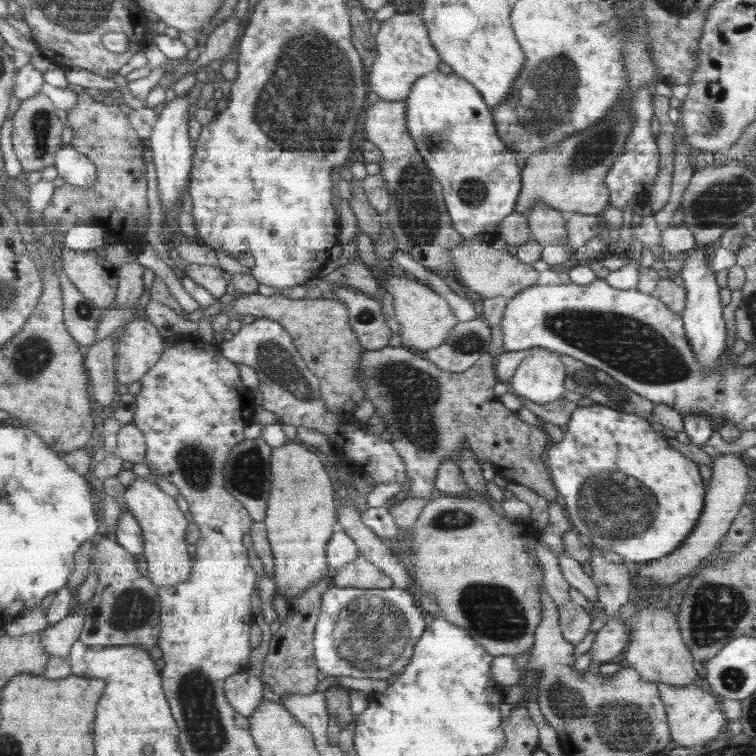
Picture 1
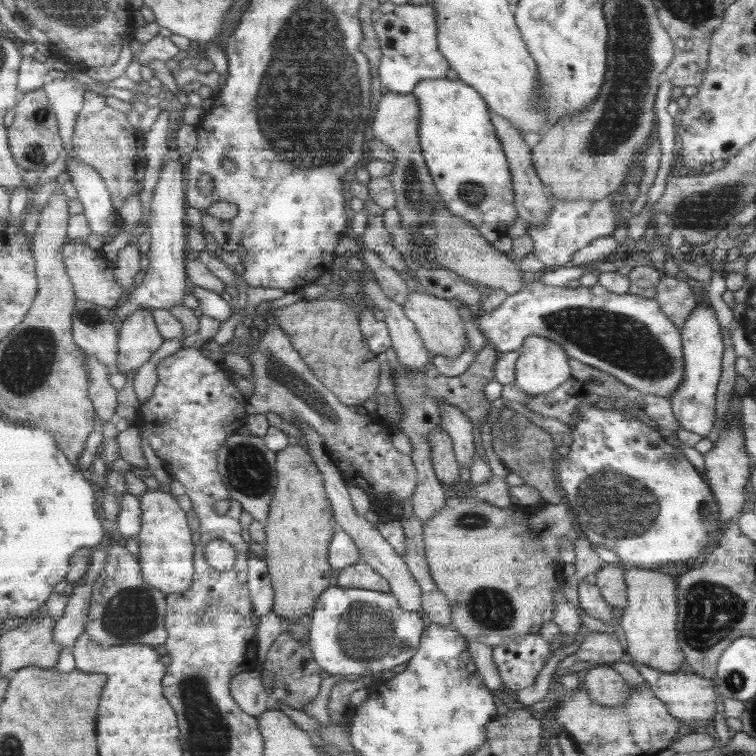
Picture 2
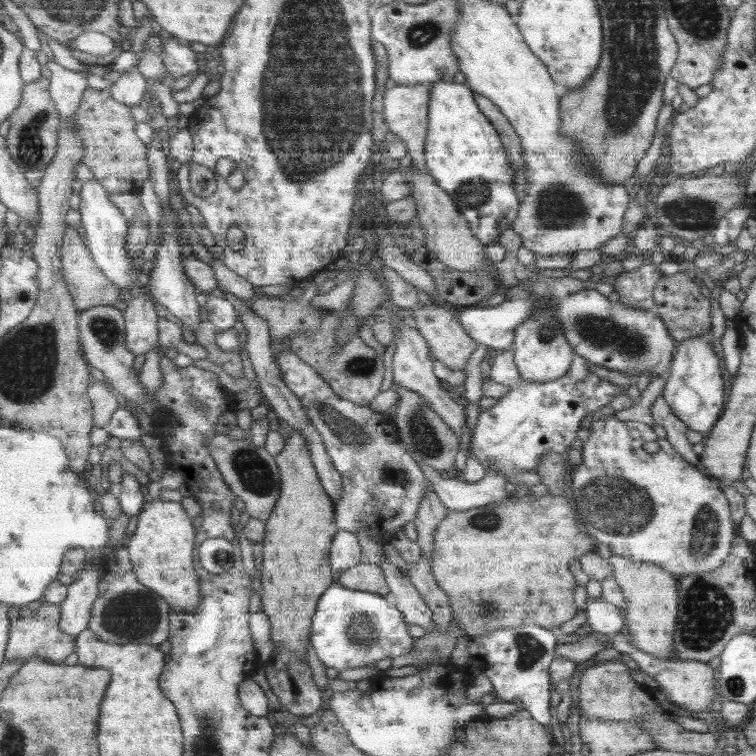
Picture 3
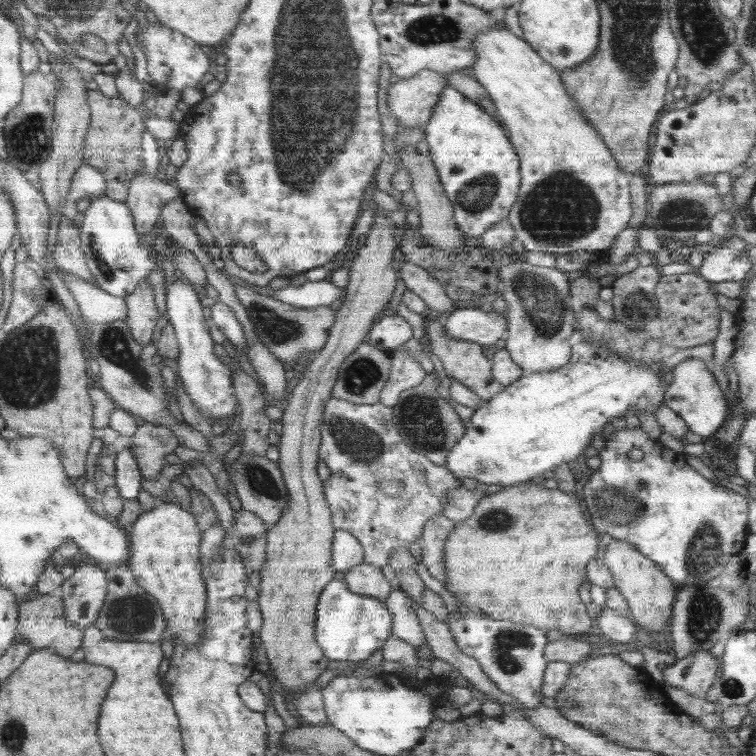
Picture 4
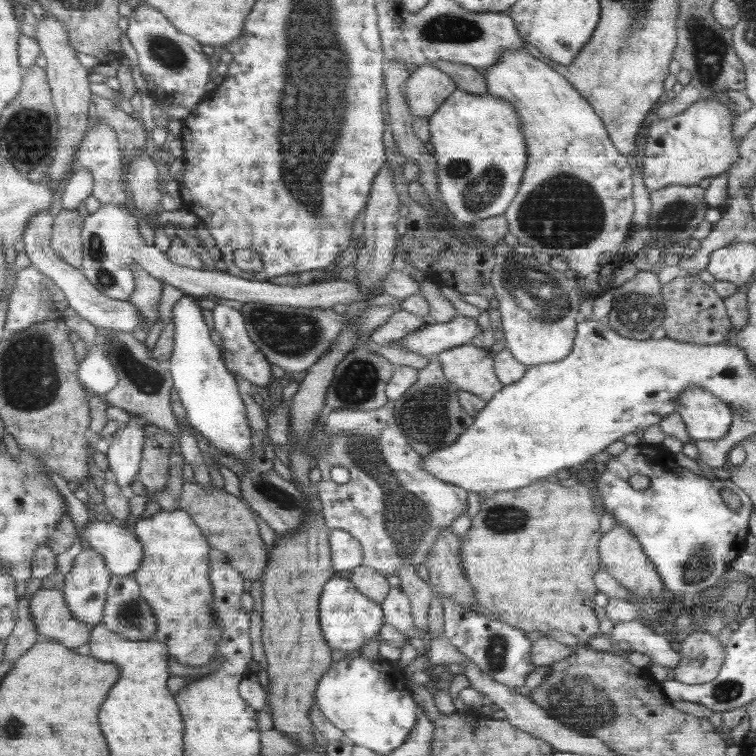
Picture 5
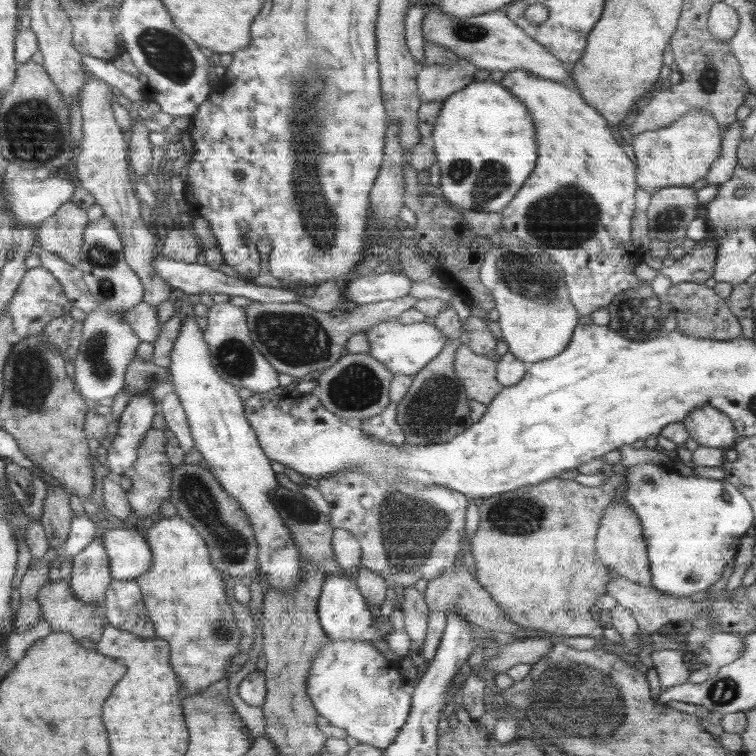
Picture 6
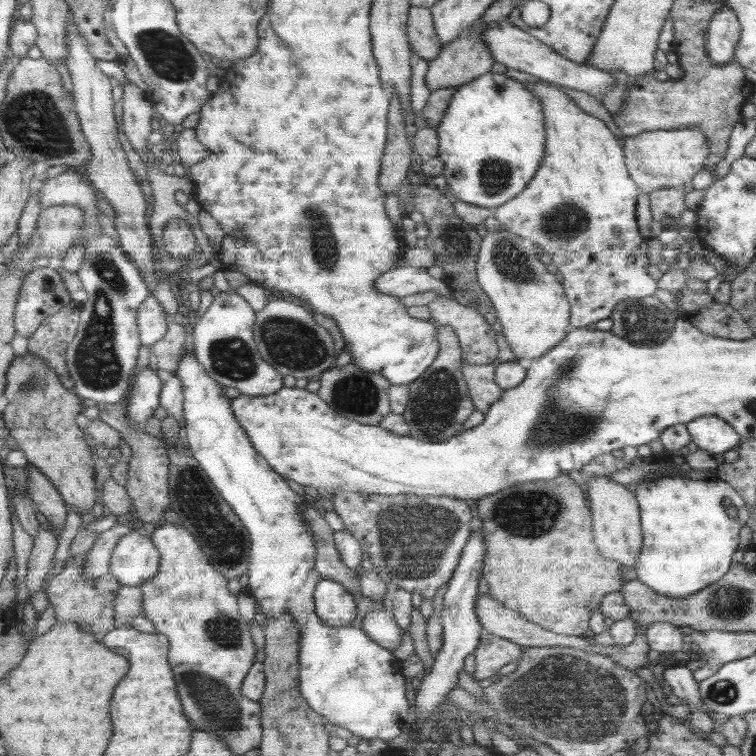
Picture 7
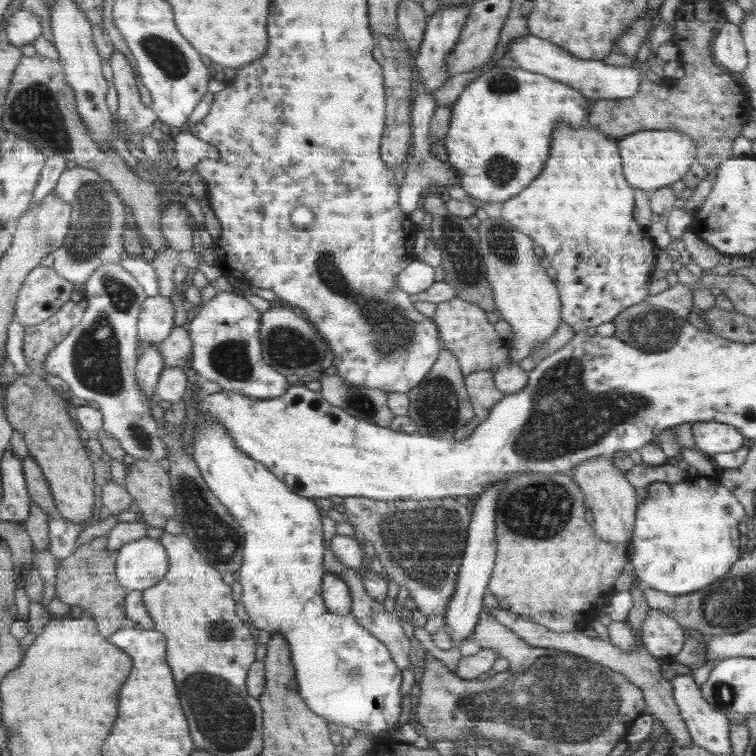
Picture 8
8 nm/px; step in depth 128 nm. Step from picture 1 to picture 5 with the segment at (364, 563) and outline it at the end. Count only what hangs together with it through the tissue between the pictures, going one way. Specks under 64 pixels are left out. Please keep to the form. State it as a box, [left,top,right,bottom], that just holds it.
[346,567,391,605]

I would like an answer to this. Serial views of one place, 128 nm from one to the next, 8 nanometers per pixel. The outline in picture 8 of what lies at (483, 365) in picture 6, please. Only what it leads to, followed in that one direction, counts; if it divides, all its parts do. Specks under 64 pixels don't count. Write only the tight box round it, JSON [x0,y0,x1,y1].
[465,370,506,421]

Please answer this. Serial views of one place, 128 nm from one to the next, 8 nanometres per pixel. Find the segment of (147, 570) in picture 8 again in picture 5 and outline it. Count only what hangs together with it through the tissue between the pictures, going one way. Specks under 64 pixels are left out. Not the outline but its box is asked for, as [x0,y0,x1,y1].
[78,518,145,575]

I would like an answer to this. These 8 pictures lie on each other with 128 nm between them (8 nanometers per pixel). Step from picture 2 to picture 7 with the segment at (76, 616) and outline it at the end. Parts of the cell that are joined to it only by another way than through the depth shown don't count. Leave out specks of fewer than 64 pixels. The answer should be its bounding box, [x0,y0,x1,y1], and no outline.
[83,524,132,580]

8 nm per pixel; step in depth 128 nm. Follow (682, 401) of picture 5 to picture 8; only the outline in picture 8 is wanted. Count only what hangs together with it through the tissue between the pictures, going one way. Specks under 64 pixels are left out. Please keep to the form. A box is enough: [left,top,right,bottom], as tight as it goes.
[693,422,746,454]

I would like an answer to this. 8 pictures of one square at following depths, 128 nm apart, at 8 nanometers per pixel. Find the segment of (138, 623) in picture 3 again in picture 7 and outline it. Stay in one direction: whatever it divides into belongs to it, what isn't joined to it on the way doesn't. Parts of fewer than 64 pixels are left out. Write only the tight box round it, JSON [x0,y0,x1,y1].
[114,586,156,634]

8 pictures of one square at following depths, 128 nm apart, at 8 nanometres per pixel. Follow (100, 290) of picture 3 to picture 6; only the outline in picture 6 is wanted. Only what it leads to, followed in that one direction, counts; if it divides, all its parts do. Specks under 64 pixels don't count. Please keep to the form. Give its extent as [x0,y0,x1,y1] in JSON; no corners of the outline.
[39,203,89,266]

